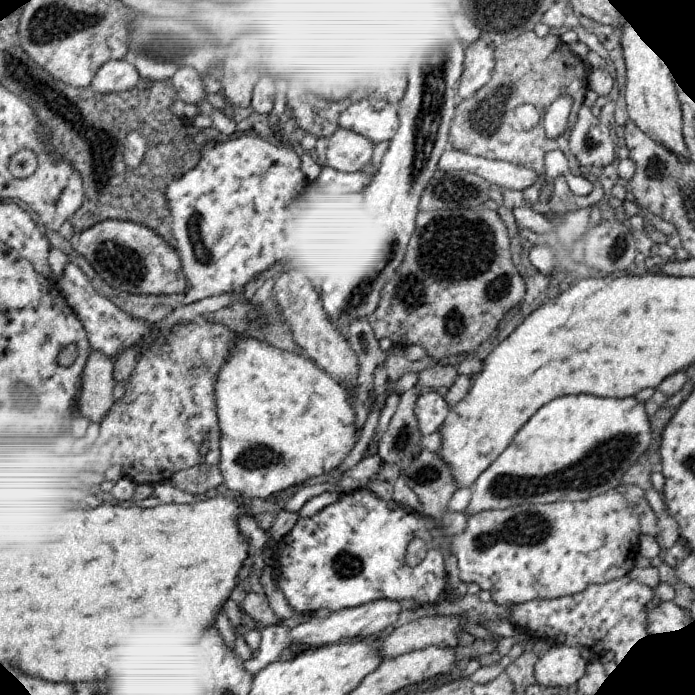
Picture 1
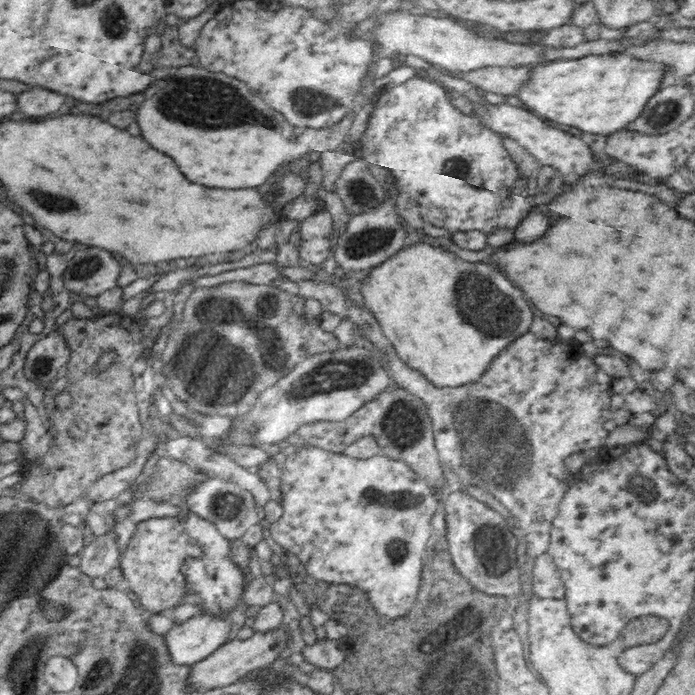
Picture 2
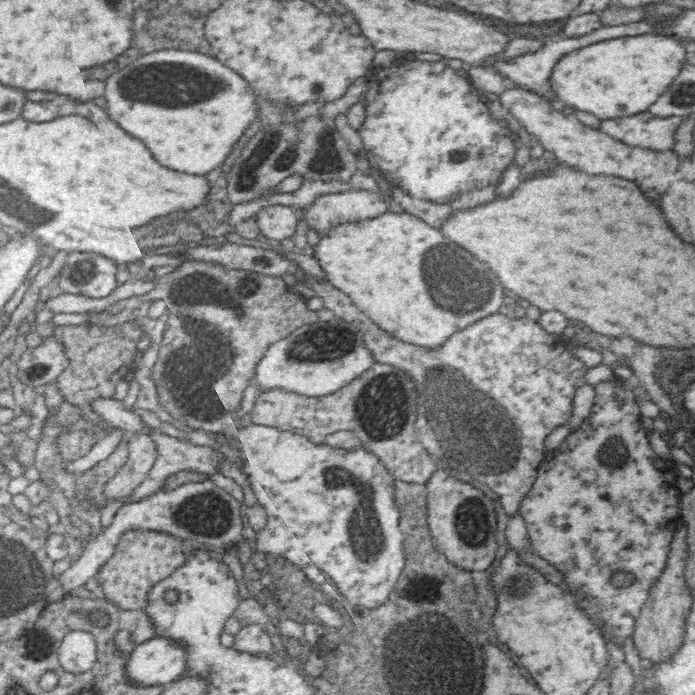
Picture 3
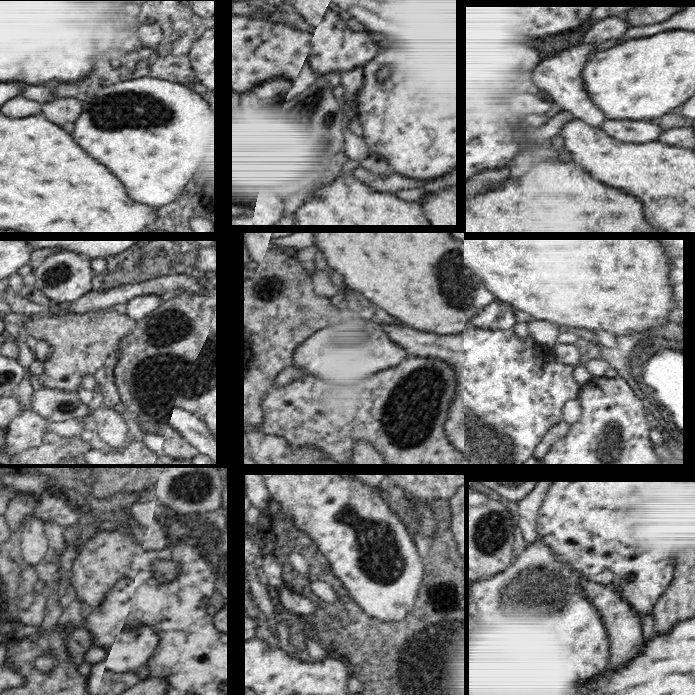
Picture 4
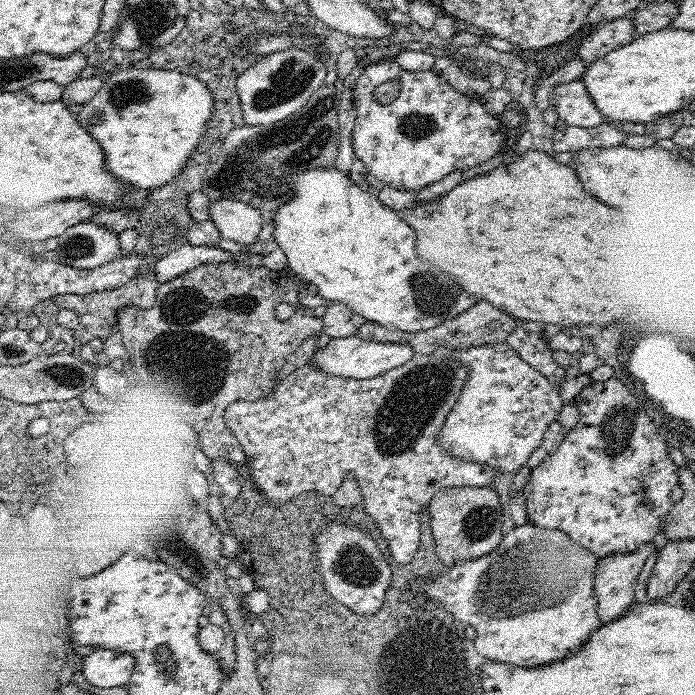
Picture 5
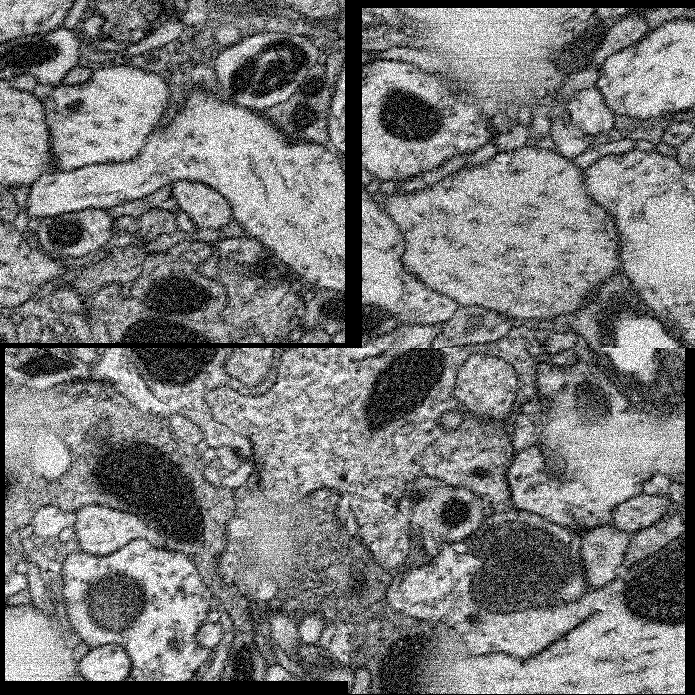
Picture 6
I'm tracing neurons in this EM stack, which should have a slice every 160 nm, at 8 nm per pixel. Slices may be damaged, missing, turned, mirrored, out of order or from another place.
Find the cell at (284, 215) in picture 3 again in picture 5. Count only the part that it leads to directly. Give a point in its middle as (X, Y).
(237, 222)

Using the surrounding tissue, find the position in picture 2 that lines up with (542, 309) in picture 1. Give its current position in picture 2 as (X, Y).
(181, 266)

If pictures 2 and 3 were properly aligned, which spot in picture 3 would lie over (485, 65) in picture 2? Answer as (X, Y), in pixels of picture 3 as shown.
(491, 54)

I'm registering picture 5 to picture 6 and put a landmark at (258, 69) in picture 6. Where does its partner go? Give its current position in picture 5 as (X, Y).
(272, 78)

